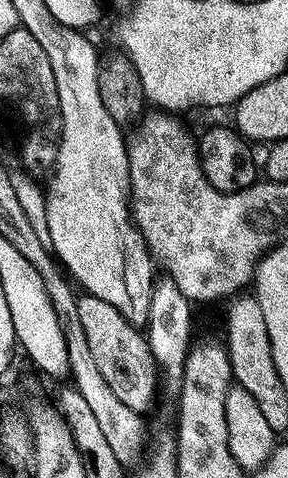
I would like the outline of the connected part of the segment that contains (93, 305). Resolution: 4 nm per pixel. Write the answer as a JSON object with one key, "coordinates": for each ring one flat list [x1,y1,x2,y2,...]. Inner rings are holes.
{"coordinates":[[86,292,77,299,77,304,79,319,98,372,105,377,106,384,122,404,136,413,146,413,154,402,155,394,156,397,158,394,158,371,147,337,130,324,131,319,127,315,100,297]]}

